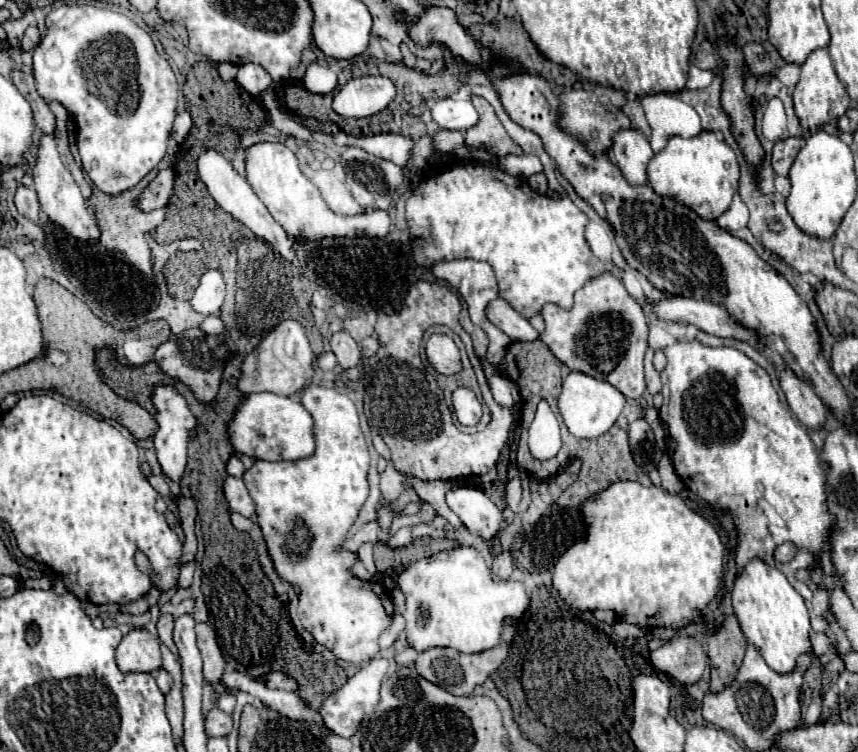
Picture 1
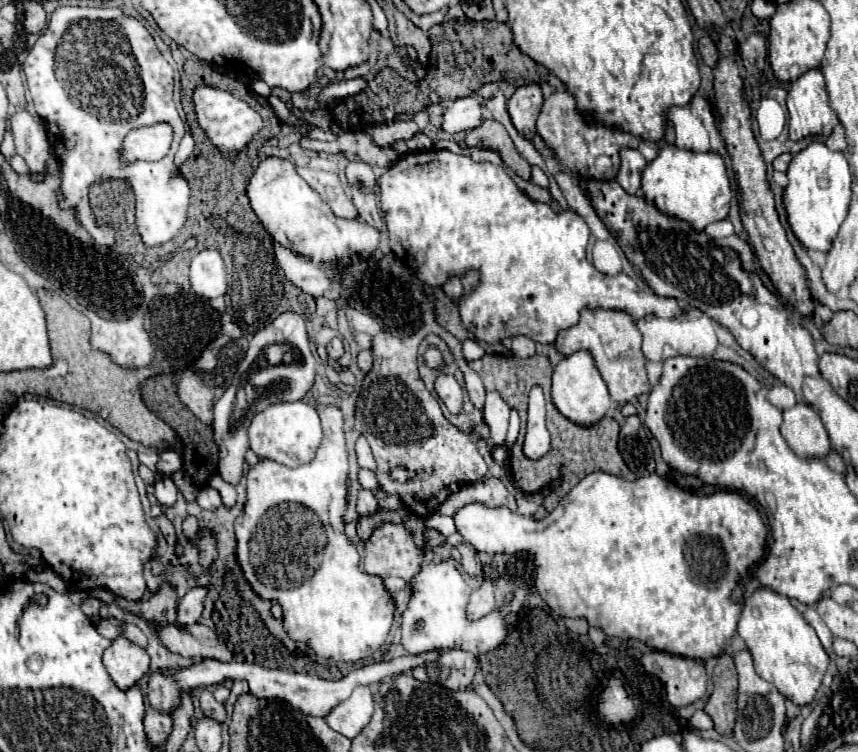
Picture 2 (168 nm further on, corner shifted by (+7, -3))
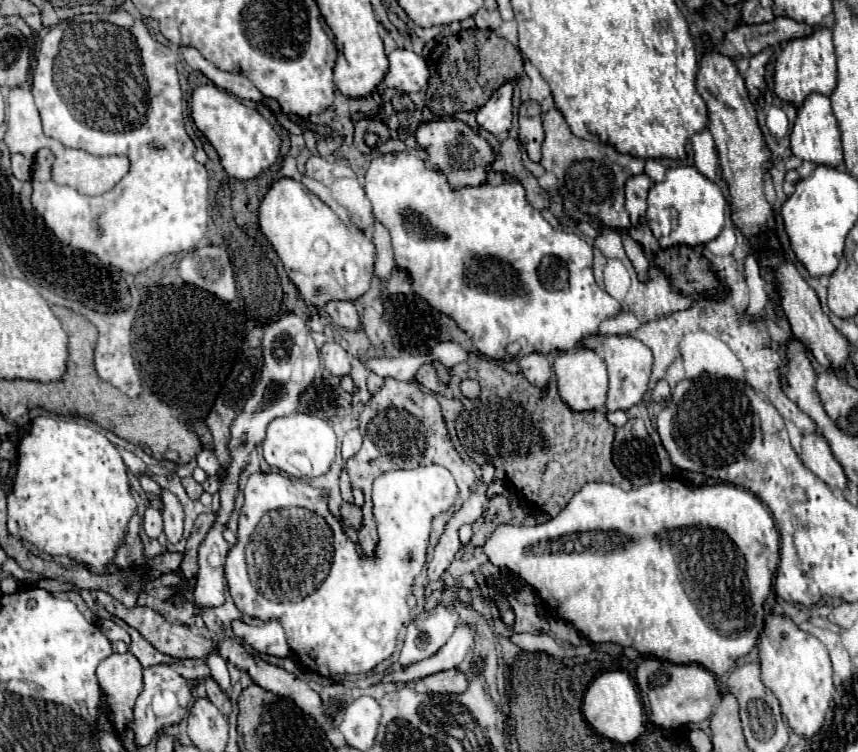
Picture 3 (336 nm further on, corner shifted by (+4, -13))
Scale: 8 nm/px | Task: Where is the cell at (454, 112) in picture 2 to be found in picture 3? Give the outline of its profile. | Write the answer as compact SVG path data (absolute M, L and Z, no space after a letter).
M505 83L491 95L491 99L477 111L477 123L481 129L489 131L495 137L511 129L511 95L513 83Z

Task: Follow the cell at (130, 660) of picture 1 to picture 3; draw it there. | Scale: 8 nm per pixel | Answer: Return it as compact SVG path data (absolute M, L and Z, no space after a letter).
M129 651L123 655L113 653L99 663L97 679L107 693L105 703L109 703L113 725L119 733L123 733L133 719L135 699L143 689L143 667Z

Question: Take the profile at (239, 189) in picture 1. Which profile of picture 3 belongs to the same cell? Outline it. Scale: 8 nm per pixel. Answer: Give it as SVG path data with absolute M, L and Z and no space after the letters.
M327 301L325 303L325 311L327 311L327 315L331 317L331 321L335 325L341 325L341 327L351 329L351 331L361 329L359 315L357 315L357 311L355 311L351 301Z

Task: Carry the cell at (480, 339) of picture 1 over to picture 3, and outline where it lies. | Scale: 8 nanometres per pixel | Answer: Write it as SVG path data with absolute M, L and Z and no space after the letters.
M389 295L385 299L385 323L391 331L391 337L393 337L393 343L399 351L403 353L413 353L413 355L419 355L423 353L425 349L431 349L435 343L439 341L455 341L459 345L463 345L467 351L473 351L473 345L471 345L471 339L457 327L457 323L443 315L443 313L437 313L427 301L423 301L421 297L417 295Z

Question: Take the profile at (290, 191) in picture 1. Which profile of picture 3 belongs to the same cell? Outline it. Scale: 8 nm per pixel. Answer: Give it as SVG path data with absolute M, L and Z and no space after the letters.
M289 177L275 181L259 205L259 227L309 305L323 307L331 297L353 301L369 289L375 271L373 241L363 235L363 229L345 225L303 183Z

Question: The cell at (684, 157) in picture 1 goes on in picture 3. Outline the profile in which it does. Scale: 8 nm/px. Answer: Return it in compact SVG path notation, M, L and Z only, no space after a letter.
M691 165L667 169L665 179L661 183L653 183L649 189L645 219L663 249L671 245L695 247L715 239L725 225L725 215L727 201L719 183L701 175Z

